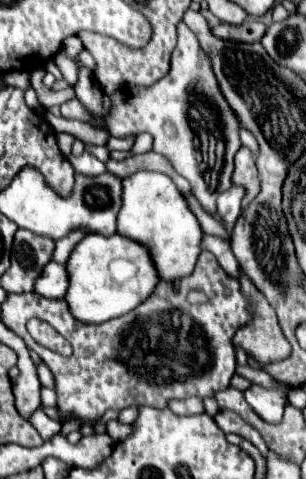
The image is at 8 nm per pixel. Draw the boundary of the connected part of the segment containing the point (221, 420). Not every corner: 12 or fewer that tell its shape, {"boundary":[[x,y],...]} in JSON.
{"boundary":[[219,410],[215,418],[223,432],[241,434],[259,448],[263,456],[267,444],[255,428],[239,414]]}

